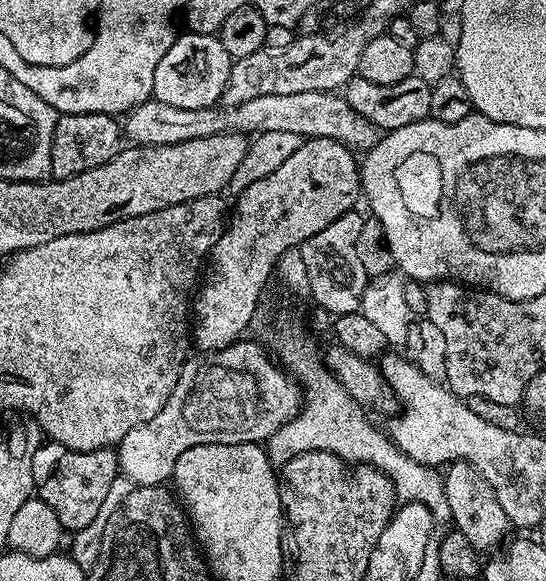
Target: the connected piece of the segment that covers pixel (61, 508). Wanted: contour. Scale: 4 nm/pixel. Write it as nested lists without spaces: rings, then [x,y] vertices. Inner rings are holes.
[[[110,447],[93,449],[92,451],[67,451],[59,459],[59,464],[51,471],[51,476],[47,480],[40,482],[37,487],[38,498],[45,501],[45,505],[53,508],[53,513],[57,513],[57,521],[61,521],[64,532],[74,533],[85,529],[85,525],[91,524],[93,517],[100,512],[100,506],[105,496],[108,495],[113,479],[121,475],[119,470],[118,454]]]

